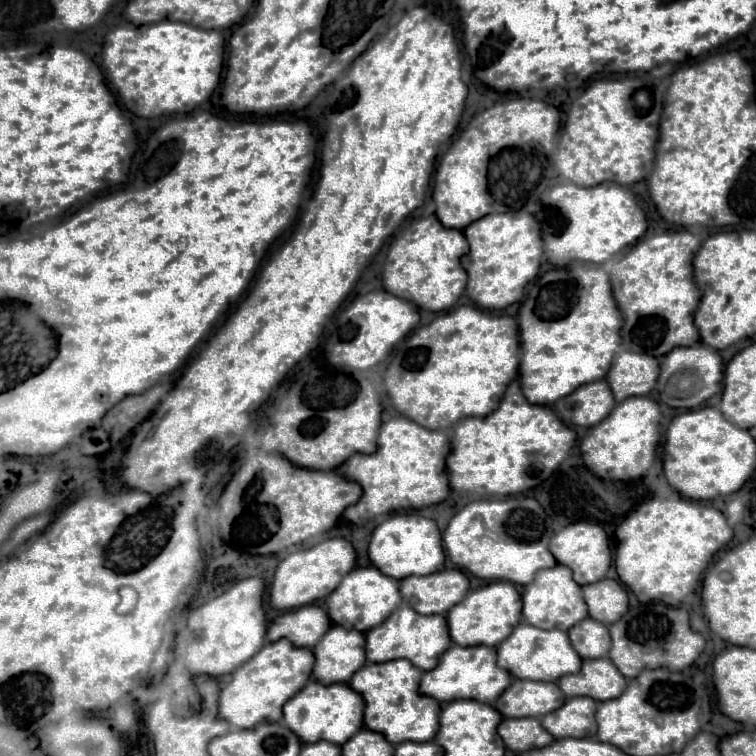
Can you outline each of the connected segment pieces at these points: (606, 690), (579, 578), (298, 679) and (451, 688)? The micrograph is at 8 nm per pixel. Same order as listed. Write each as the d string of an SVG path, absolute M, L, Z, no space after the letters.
M597 658L585 660L577 674L567 674L557 684L567 698L589 696L595 702L605 702L617 698L625 690L627 680L609 658Z
M575 522L563 528L559 534L555 534L549 542L549 552L555 556L555 560L569 570L573 570L573 580L579 586L599 582L605 578L609 566L611 566L611 548L605 530L599 524L593 522Z
M279 640L279 642L263 646L249 662L245 662L241 668L237 668L231 674L231 682L221 690L219 714L217 714L219 720L225 720L233 728L239 728L239 730L255 728L259 722L279 722L283 704L305 686L305 682L311 676L311 670L313 670L313 654L307 648L293 648L293 644L289 644L289 640Z
M453 644L449 650L443 652L437 668L423 674L419 694L431 696L437 702L477 700L483 704L493 704L497 696L509 686L509 682L511 682L509 672L497 666L495 648L457 648L457 644Z

